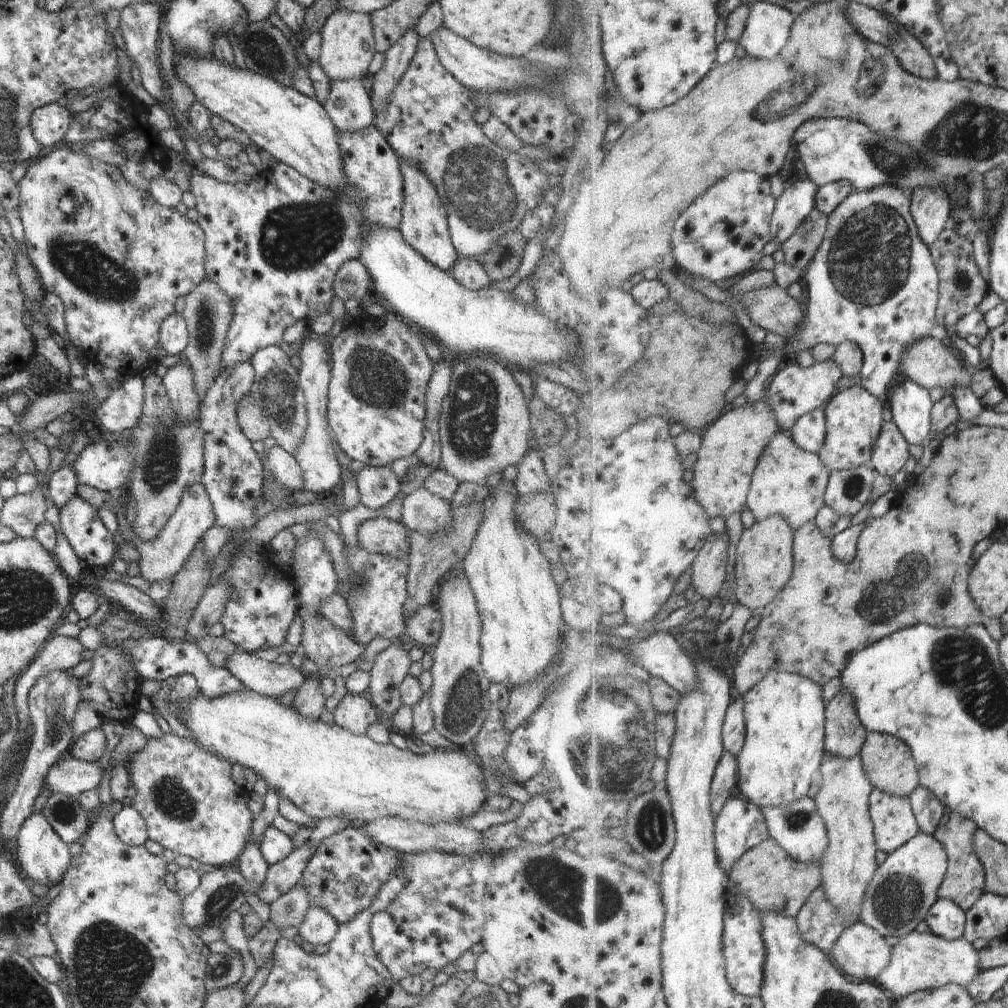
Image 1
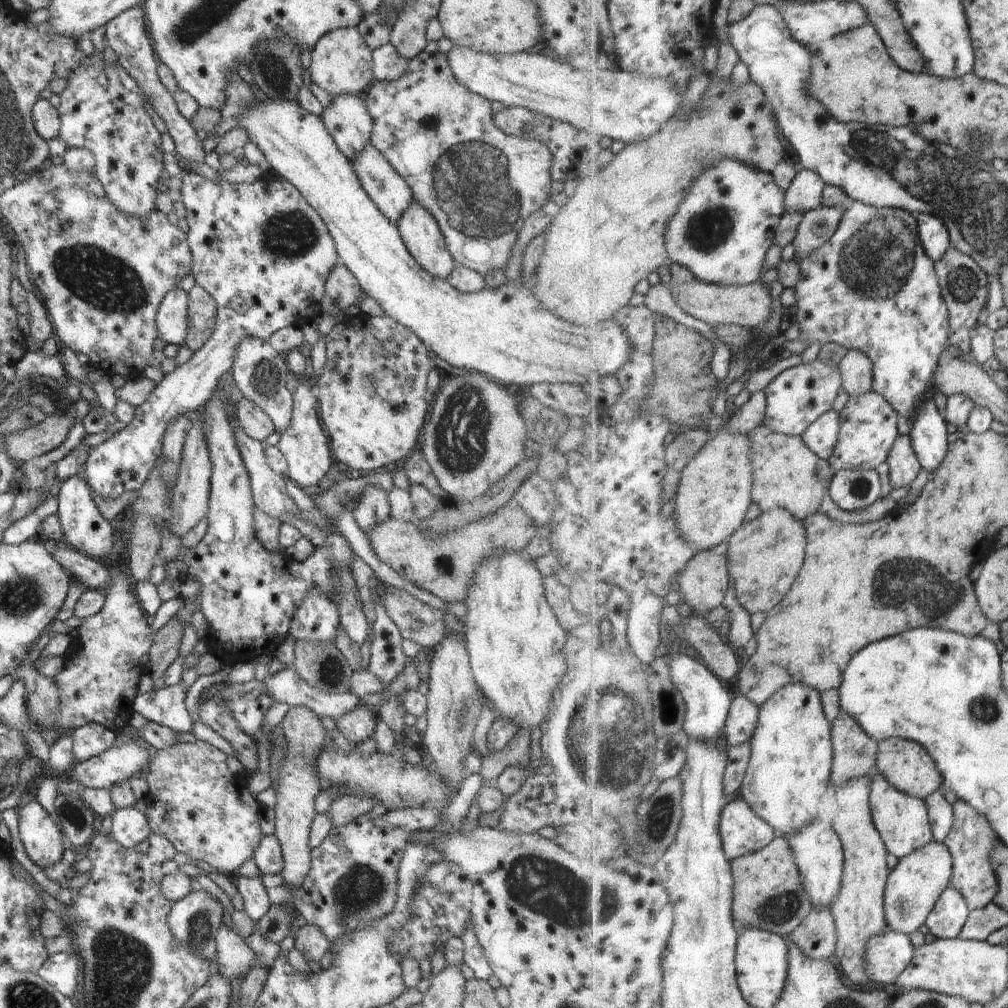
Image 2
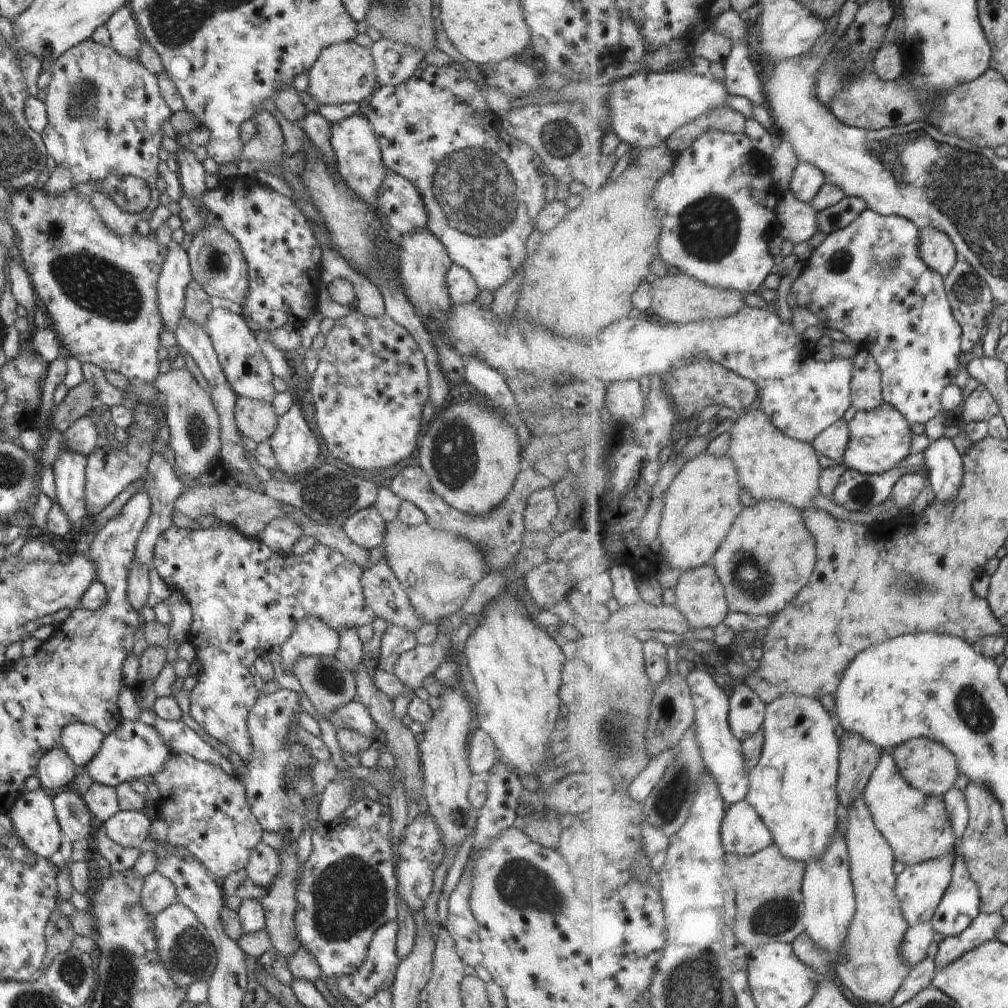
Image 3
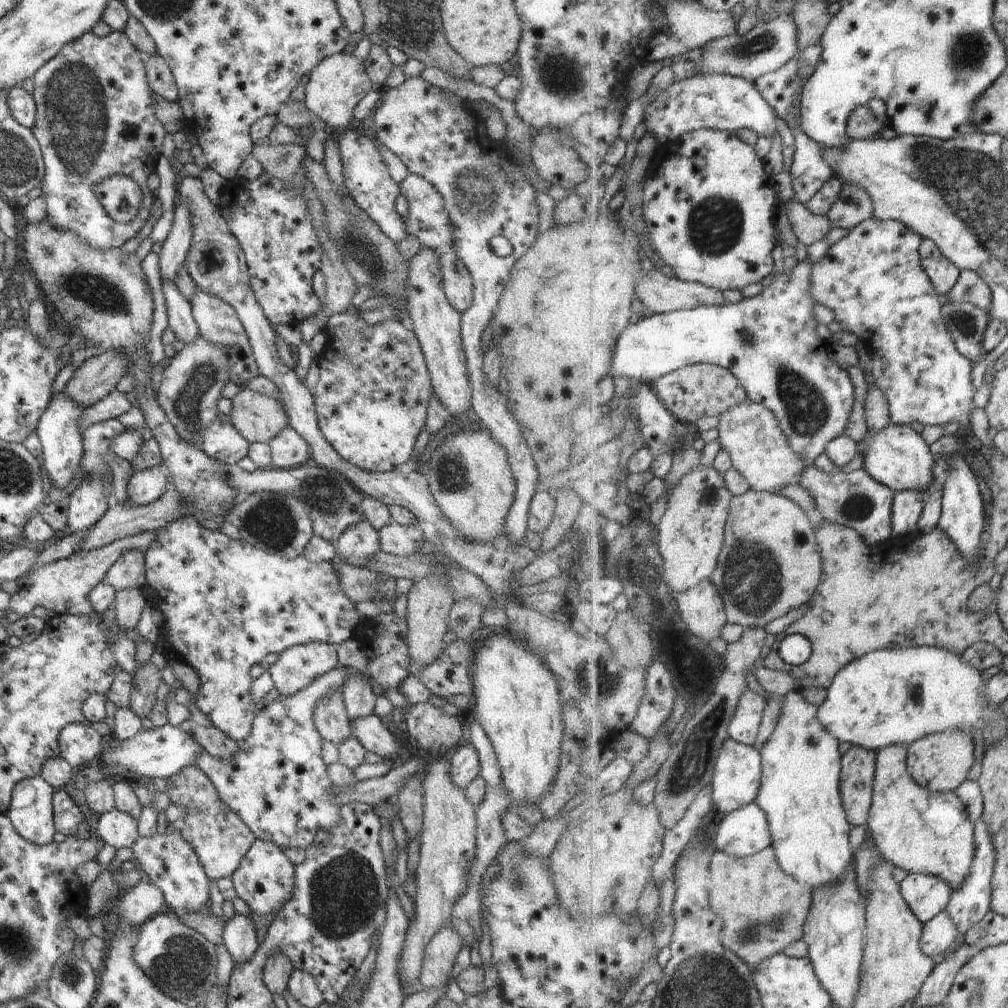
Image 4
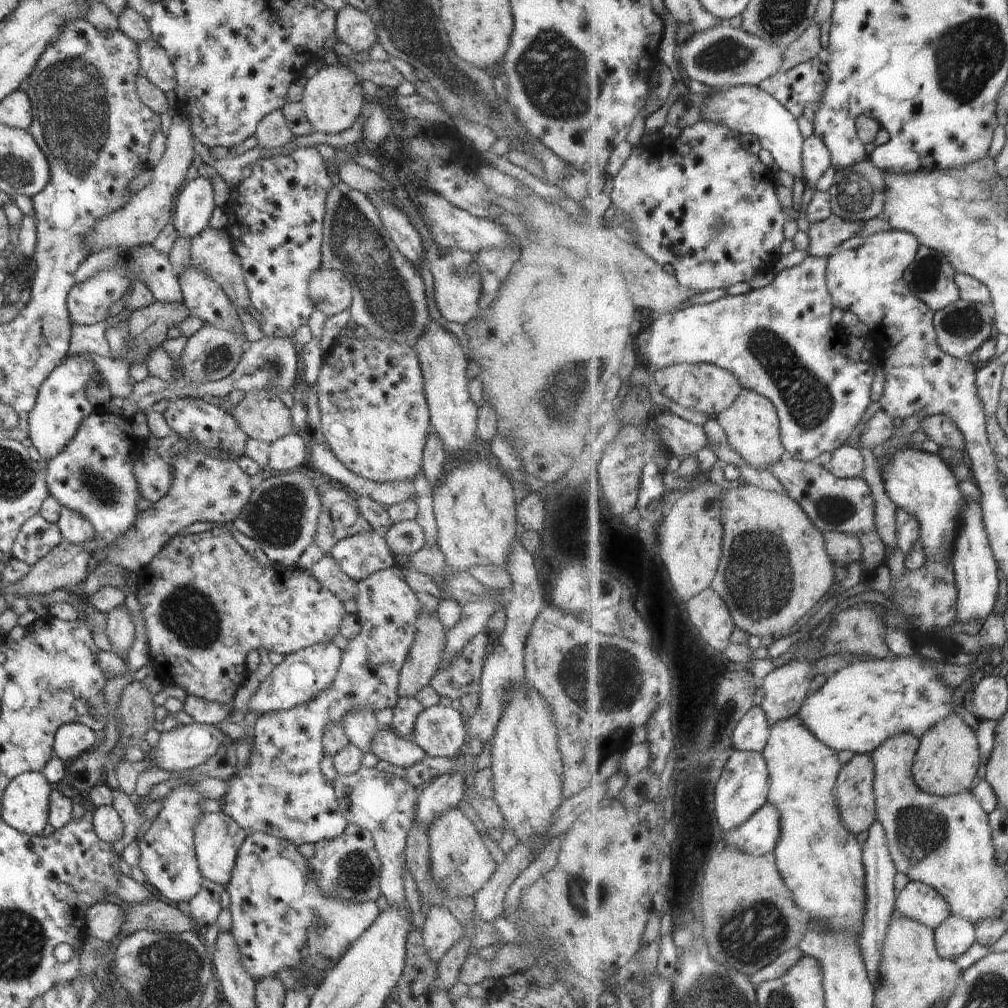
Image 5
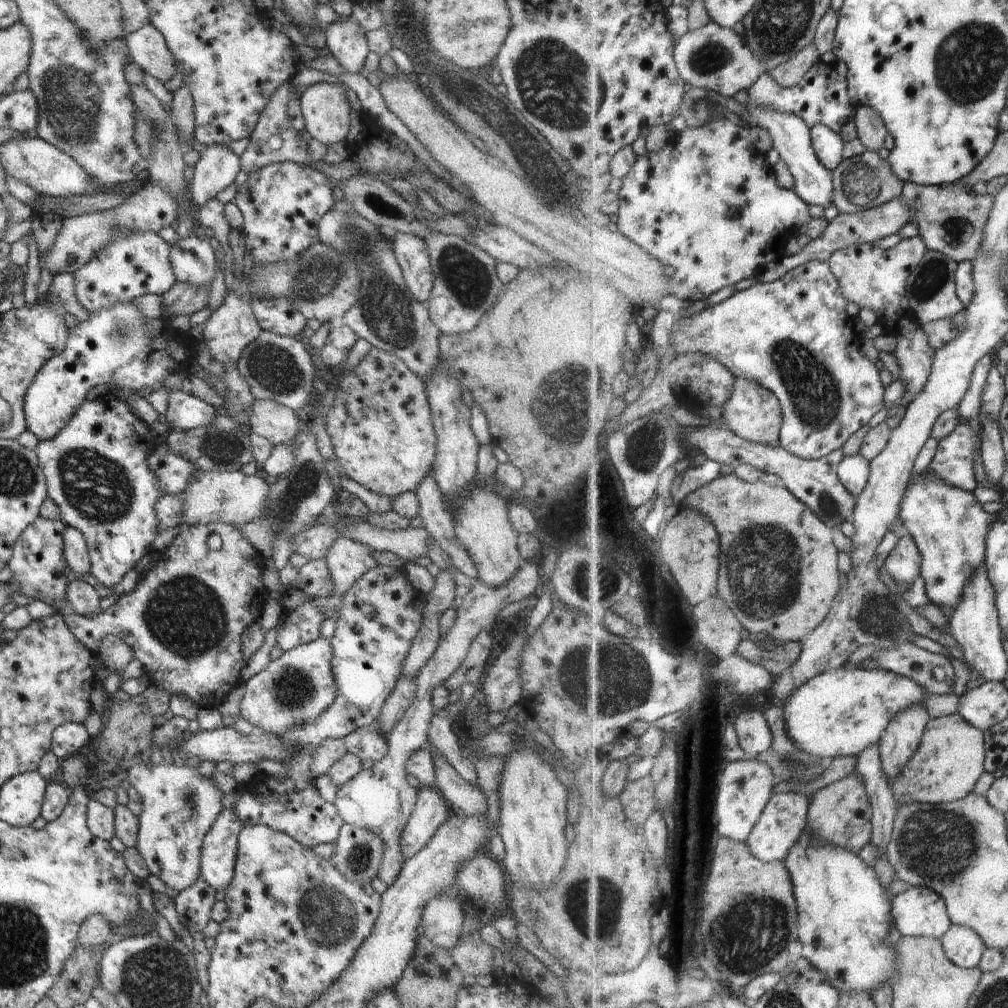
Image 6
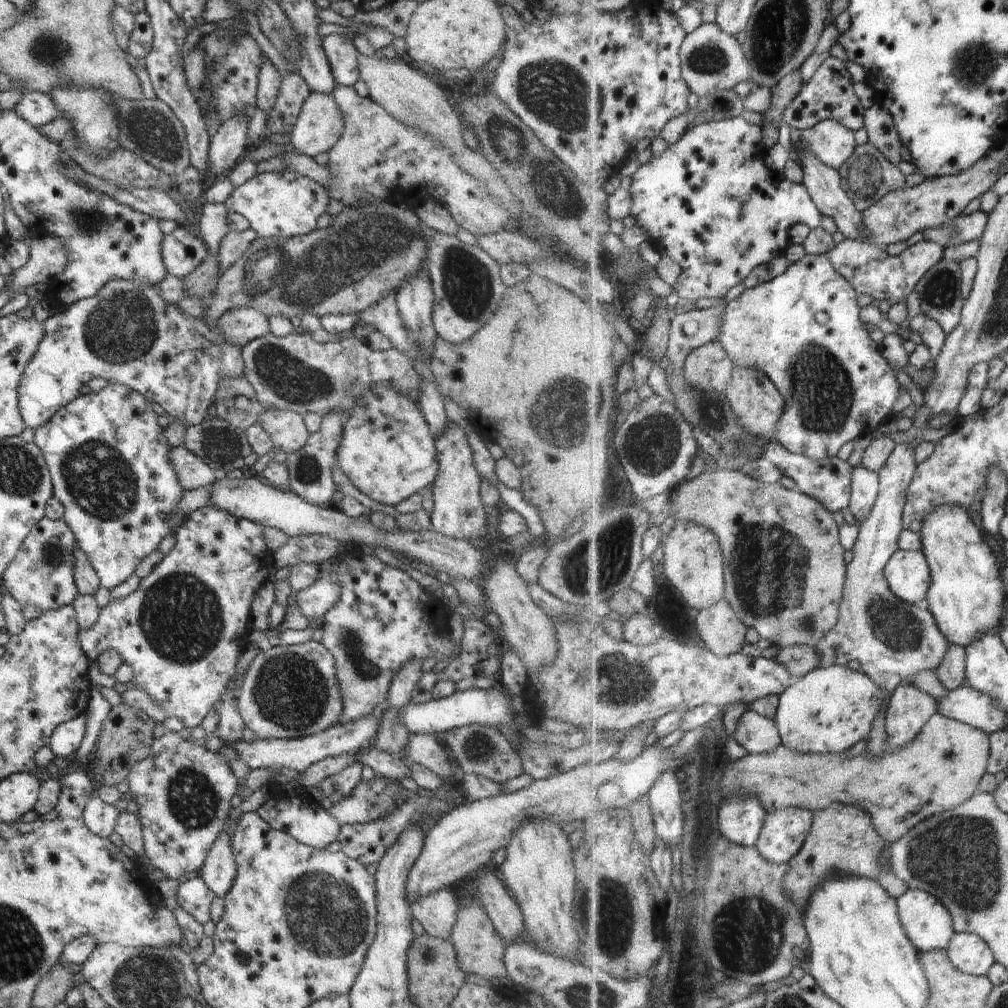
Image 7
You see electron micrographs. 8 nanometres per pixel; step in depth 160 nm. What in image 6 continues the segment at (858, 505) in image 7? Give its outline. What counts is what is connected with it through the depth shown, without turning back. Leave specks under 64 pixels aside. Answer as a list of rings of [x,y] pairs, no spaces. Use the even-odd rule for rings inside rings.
[[[861,452],[852,456],[848,455],[839,464],[838,470],[846,488],[859,498],[865,492],[871,477],[869,460]]]

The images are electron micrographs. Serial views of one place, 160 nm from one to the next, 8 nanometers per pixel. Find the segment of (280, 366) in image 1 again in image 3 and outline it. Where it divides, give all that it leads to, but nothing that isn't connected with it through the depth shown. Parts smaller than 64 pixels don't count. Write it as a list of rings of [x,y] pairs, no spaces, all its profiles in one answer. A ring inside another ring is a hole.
[[[213,308],[208,315],[207,324],[204,325],[209,334],[213,347],[217,352],[220,364],[225,372],[228,382],[239,397],[266,401],[272,404],[277,394],[272,386],[273,372],[269,360],[262,354],[260,345],[256,340],[254,330],[251,329],[241,315],[228,309]]]

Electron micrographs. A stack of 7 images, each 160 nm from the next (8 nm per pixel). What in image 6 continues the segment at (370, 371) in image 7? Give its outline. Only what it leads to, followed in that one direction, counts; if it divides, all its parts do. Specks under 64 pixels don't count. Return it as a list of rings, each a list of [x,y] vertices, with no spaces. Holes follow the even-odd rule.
[[[270,331],[260,333],[240,355],[236,368],[246,380],[256,399],[275,400],[294,412],[310,407],[308,397],[312,397],[312,380],[315,375],[310,357],[314,352],[300,337],[282,336]]]

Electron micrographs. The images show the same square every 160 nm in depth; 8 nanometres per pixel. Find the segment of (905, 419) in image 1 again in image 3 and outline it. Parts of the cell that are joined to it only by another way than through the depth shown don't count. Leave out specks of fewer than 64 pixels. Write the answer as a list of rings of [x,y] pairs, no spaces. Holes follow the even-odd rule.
[[[946,435],[932,440],[924,452],[929,482],[938,502],[953,501],[959,495],[964,482],[963,454],[956,448],[954,440]]]

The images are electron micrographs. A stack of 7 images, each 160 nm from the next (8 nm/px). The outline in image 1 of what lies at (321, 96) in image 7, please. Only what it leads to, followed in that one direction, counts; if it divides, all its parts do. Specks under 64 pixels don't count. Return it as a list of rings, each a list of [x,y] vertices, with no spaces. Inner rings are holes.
[[[346,8],[334,12],[319,31],[322,36],[322,50],[318,58],[320,68],[331,80],[358,80],[369,72],[368,68],[376,51],[370,13],[348,12]]]

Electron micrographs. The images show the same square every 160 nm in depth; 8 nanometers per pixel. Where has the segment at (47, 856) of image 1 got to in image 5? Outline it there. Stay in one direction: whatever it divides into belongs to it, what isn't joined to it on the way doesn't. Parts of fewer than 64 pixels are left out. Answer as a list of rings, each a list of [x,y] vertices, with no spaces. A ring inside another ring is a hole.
[[[40,772],[22,773],[4,790],[1,819],[28,836],[42,835],[49,823],[49,796],[53,791]]]

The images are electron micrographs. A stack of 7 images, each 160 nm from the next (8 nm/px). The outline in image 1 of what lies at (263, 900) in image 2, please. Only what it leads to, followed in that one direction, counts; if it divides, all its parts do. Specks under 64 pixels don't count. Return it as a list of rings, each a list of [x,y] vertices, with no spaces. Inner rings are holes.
[[[253,834],[248,836],[248,842],[242,848],[235,865],[242,876],[244,876],[244,880],[248,880],[253,893],[258,892],[260,886],[264,884],[269,868],[268,864],[264,862],[264,858],[260,854],[259,845],[256,844],[254,838]]]

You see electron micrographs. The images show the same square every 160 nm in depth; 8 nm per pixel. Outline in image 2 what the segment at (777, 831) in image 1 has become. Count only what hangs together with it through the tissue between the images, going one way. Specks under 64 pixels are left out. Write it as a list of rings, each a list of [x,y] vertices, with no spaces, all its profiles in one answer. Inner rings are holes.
[[[816,819],[801,831],[787,836],[795,852],[795,860],[805,878],[805,889],[816,907],[830,907],[842,888],[844,843],[837,828],[826,819]]]

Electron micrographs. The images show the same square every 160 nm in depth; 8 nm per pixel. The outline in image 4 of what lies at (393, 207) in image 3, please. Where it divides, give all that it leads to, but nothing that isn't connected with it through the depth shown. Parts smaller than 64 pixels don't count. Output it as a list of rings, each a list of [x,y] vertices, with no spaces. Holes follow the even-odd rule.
[[[409,174],[399,184],[400,194],[408,202],[408,214],[402,217],[407,234],[414,234],[420,240],[422,246],[433,248],[435,251],[451,249],[453,232],[449,216],[443,207],[443,198],[439,192],[421,176]]]

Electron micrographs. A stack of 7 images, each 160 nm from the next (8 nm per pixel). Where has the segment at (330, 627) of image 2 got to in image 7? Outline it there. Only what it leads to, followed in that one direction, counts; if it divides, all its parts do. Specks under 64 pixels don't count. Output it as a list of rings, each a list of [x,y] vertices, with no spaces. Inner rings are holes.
[[[310,639],[297,645],[281,644],[260,651],[245,673],[240,697],[239,715],[258,739],[291,739],[313,735],[339,722],[342,695],[336,676],[335,660],[321,642]]]

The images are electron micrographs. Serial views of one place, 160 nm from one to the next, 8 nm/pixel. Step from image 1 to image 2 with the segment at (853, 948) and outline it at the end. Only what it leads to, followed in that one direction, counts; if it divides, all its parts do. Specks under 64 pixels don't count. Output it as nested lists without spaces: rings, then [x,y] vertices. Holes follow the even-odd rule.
[[[888,928],[874,935],[867,944],[867,975],[874,982],[895,984],[896,979],[912,964],[915,952],[910,936]]]

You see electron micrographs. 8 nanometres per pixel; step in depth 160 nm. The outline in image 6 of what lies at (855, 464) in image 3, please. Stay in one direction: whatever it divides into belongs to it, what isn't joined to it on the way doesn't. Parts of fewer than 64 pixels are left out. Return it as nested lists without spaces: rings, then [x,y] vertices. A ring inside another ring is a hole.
[[[928,470],[924,471],[917,479],[910,481],[901,506],[900,526],[913,535],[921,548],[925,558],[922,565],[922,576],[926,582],[926,591],[931,602],[941,609],[954,607],[956,610],[961,603],[965,595],[966,585],[969,583],[975,568],[985,563],[987,540],[994,521],[992,513],[984,508],[974,492],[950,484],[950,481],[938,475],[931,475]]]

